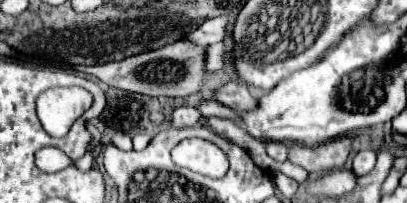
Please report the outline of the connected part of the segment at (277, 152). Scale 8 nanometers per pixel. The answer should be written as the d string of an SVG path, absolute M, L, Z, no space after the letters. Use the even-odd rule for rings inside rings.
M267 143L265 149L267 149L267 155L269 155L271 159L275 159L275 161L279 161L279 163L287 161L287 145L285 145L285 143Z

